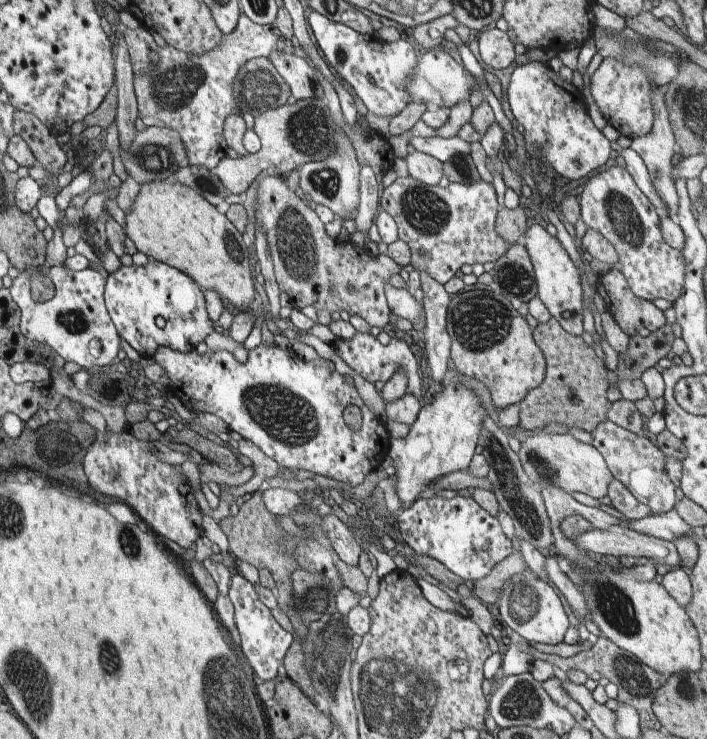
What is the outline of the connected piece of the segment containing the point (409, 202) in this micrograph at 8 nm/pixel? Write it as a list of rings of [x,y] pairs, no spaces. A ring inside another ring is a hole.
[[[412,175],[406,177],[398,177],[395,182],[392,183],[391,186],[385,188],[382,191],[382,198],[380,201],[380,208],[384,209],[394,220],[396,221],[398,227],[399,238],[404,242],[408,243],[408,246],[411,248],[411,264],[415,269],[417,269],[420,273],[428,273],[434,280],[437,280],[440,284],[446,284],[451,278],[456,276],[456,272],[464,266],[464,264],[476,264],[477,262],[481,265],[486,264],[486,262],[496,262],[498,258],[500,258],[509,248],[510,244],[508,244],[497,232],[495,229],[495,220],[496,214],[498,214],[498,210],[500,210],[500,204],[498,204],[498,200],[496,199],[496,192],[494,192],[494,188],[482,179],[479,181],[474,181],[473,183],[457,183],[450,184],[448,187],[440,187],[440,185],[427,186],[425,183],[420,182],[417,178],[414,178]],[[419,250],[427,250],[428,254],[430,254],[430,258],[426,258],[425,256],[419,255]]]

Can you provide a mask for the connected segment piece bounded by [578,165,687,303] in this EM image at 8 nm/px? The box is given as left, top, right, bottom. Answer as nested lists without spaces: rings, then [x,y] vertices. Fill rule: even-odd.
[[[615,165],[588,180],[580,198],[581,218],[588,229],[600,231],[616,248],[620,270],[638,298],[664,298],[676,302],[683,293],[687,262],[682,251],[672,248],[663,237],[657,208],[637,185],[627,167]]]

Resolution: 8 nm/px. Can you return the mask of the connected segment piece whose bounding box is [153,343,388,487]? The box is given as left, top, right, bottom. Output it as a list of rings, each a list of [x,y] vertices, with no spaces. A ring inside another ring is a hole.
[[[262,343],[248,351],[246,362],[238,362],[229,351],[210,350],[200,356],[195,349],[181,353],[165,346],[158,348],[153,358],[164,370],[163,379],[167,389],[180,398],[188,410],[216,415],[225,422],[228,431],[235,430],[283,467],[308,470],[357,487],[388,454],[388,432],[384,424],[362,402],[356,392],[356,386],[346,380],[348,376],[338,374],[334,370],[330,359],[318,357],[308,362],[278,345],[265,346]],[[350,404],[358,406],[362,413],[362,425],[358,432],[351,430],[344,421],[344,408]]]

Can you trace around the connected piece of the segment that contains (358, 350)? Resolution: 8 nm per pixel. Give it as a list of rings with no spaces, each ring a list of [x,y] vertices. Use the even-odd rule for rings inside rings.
[[[358,331],[350,340],[339,339],[332,347],[335,354],[340,356],[348,366],[373,384],[376,380],[382,380],[382,382],[390,380],[399,368],[403,368],[409,380],[407,392],[417,396],[423,402],[428,399],[431,387],[427,375],[420,370],[418,351],[408,347],[404,340],[394,337],[385,346],[375,336]]]

